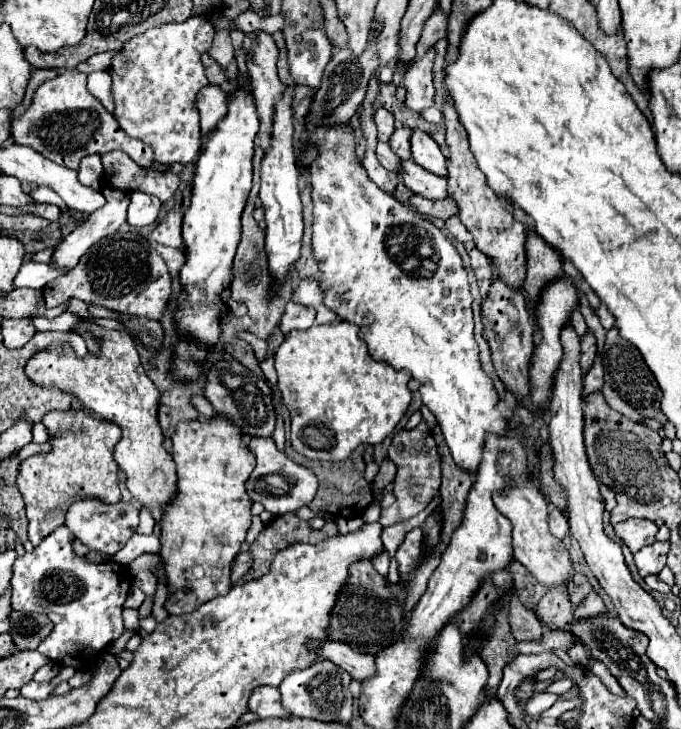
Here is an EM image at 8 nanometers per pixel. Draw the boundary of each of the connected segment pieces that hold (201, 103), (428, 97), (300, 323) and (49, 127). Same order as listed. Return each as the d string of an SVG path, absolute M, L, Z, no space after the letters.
M205 85L197 93L197 107L201 113L201 133L207 135L215 129L215 125L223 119L227 111L227 93L223 91L223 87Z
M431 47L419 61L415 61L407 73L405 73L405 89L407 89L407 99L405 105L413 111L421 111L425 107L433 105L435 97L435 85L433 85L433 59L435 59L435 49Z
M289 301L285 307L285 313L281 317L281 331L289 333L293 329L307 329L315 323L315 309L307 305L299 305L295 301Z
M65 69L35 89L29 109L21 117L11 119L11 137L15 143L33 147L53 163L71 169L79 169L79 161L87 155L105 155L115 149L131 155L137 165L151 167L155 161L149 145L131 143L131 137L119 129L115 117L87 91L87 75L77 69Z

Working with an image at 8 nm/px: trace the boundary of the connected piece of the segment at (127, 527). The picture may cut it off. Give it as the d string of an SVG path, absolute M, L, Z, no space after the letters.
M81 499L81 501L75 501L69 507L65 525L91 551L113 555L119 549L123 549L125 543L129 541L129 537L137 531L137 525L139 525L139 509L135 505L123 503L123 501L113 503L113 505L107 505L107 503L97 501L97 499Z

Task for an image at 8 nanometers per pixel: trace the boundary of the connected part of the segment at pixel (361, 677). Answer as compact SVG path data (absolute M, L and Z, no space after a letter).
M329 641L319 649L319 657L325 657L345 669L355 681L363 683L375 675L375 655L369 653L359 653L351 649L349 645Z

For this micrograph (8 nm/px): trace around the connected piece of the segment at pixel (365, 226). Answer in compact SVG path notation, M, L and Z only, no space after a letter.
M339 125L339 127L331 127L331 129L321 129L315 131L313 135L313 143L315 149L319 151L319 159L309 167L311 173L311 197L315 203L313 209L313 257L319 265L321 271L321 279L319 279L319 287L325 293L323 303L335 311L339 315L341 321L349 321L353 325L357 325L361 329L361 339L367 343L371 357L375 357L375 361L385 361L395 369L407 369L413 373L413 379L417 379L421 383L419 391L423 395L423 405L435 415L441 433L445 437L445 443L451 449L451 457L453 461L469 473L477 473L477 467L481 463L481 451L485 445L485 439L489 433L503 437L507 433L507 419L503 417L501 411L497 411L499 405L499 395L497 389L491 381L491 377L481 369L481 361L479 361L479 347L473 339L473 311L471 311L471 293L469 293L469 281L467 281L467 267L461 259L461 255L457 253L457 249L453 247L453 243L423 215L419 215L417 211L413 211L411 207L401 205L395 197L391 197L389 193L379 191L379 187L369 181L367 171L357 163L357 157L353 153L355 149L355 141L353 141L353 133L349 125Z

